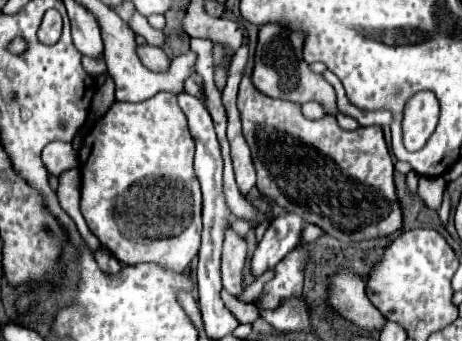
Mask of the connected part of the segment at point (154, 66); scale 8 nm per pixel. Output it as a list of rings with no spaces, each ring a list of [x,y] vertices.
[[[150,44],[138,46],[138,56],[140,56],[142,64],[152,72],[166,72],[168,66],[170,66],[170,60],[164,54],[164,50],[156,48],[156,46],[150,46]]]

